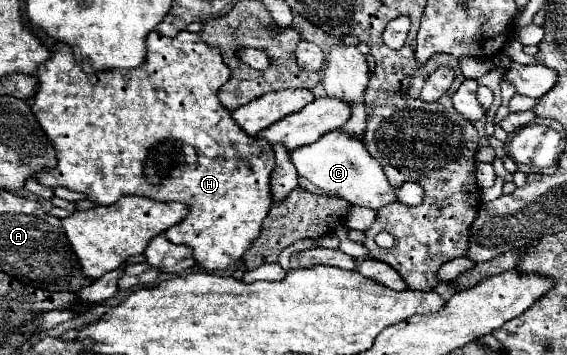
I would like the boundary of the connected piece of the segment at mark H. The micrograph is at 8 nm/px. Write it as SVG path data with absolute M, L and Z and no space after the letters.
M152 31L146 37L146 59L138 69L118 69L118 71L104 71L104 73L88 75L76 65L68 47L62 47L62 49L54 47L52 57L46 63L42 63L42 67L38 67L36 77L38 77L38 87L36 87L30 109L32 109L34 117L38 119L38 125L42 127L44 135L48 137L52 147L56 149L56 167L42 169L42 171L34 173L34 179L40 185L66 187L70 191L78 191L78 193L86 195L86 199L102 206L112 205L120 197L126 197L126 195L142 195L142 197L150 197L150 199L156 199L156 201L166 201L166 203L170 203L170 201L184 203L190 209L188 217L182 223L178 223L176 227L170 227L164 233L166 239L170 239L172 243L190 247L192 255L196 259L196 265L206 269L206 271L222 271L222 269L228 269L230 265L234 265L238 259L242 259L242 255L252 245L252 241L258 239L262 221L266 219L266 215L270 211L272 199L270 199L270 187L268 185L270 185L270 173L274 169L274 151L268 143L262 143L262 141L246 135L242 129L238 129L234 119L230 117L230 111L220 105L216 93L228 81L230 69L224 65L218 49L206 47L206 43L202 43L198 33L180 31L176 37L164 37L158 31Z

